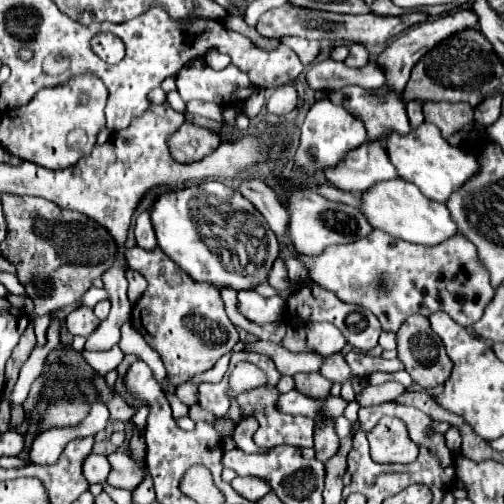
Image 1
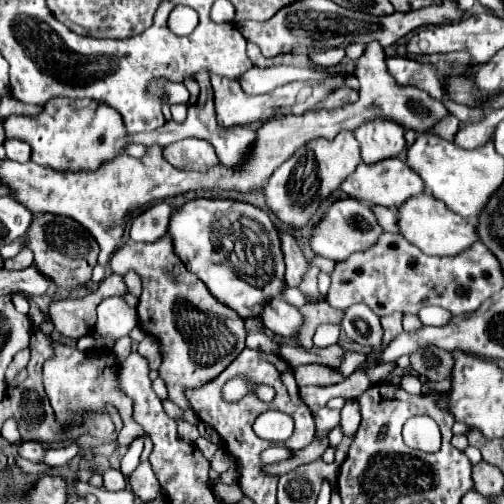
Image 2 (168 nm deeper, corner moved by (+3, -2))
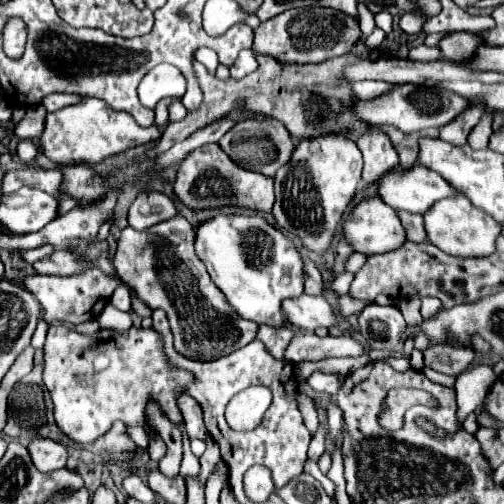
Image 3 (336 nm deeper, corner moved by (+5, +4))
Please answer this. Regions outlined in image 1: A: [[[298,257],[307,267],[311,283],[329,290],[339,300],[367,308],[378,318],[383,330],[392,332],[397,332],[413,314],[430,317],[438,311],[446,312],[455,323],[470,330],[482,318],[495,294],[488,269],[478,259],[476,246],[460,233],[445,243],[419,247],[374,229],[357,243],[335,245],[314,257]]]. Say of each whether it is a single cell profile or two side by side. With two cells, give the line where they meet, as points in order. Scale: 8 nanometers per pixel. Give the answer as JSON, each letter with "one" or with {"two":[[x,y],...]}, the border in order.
{"A":"one"}

